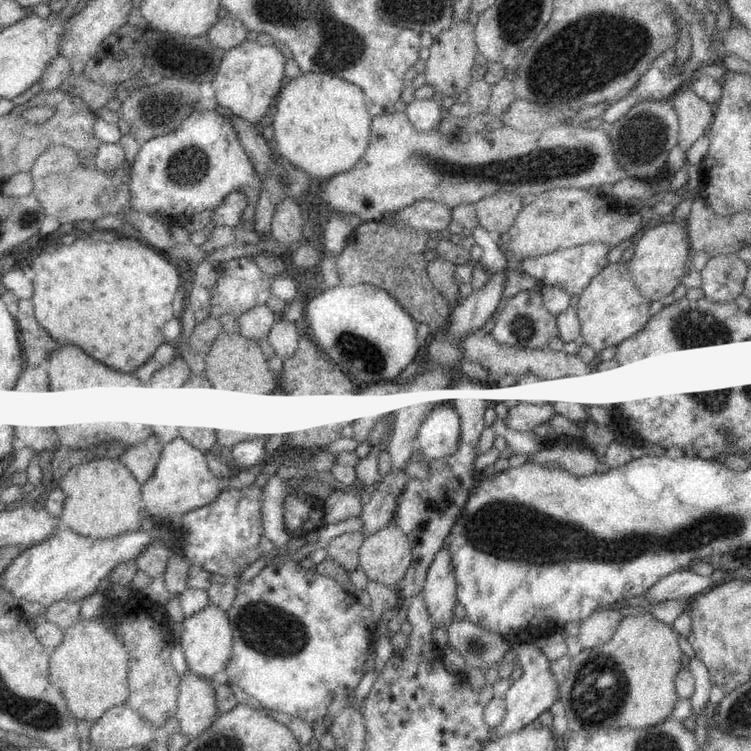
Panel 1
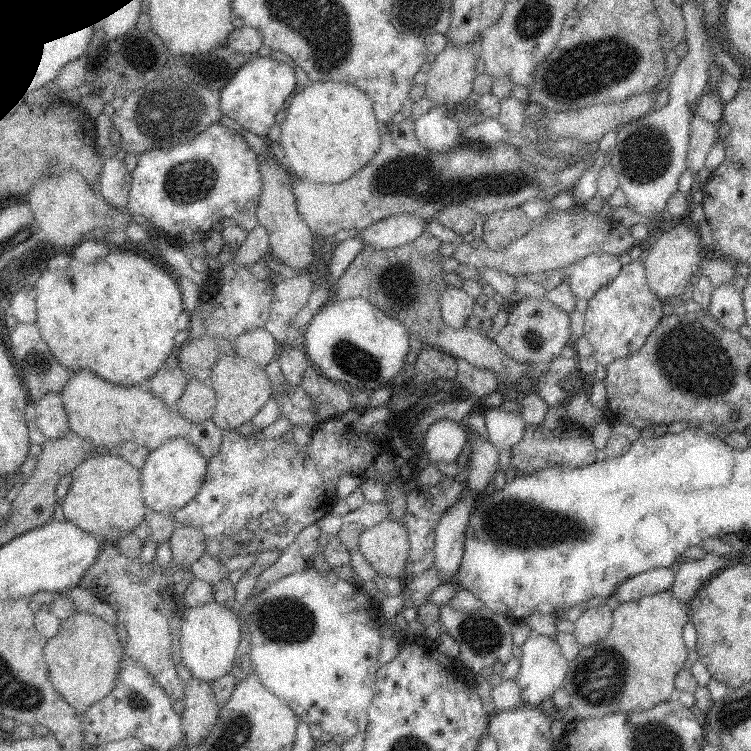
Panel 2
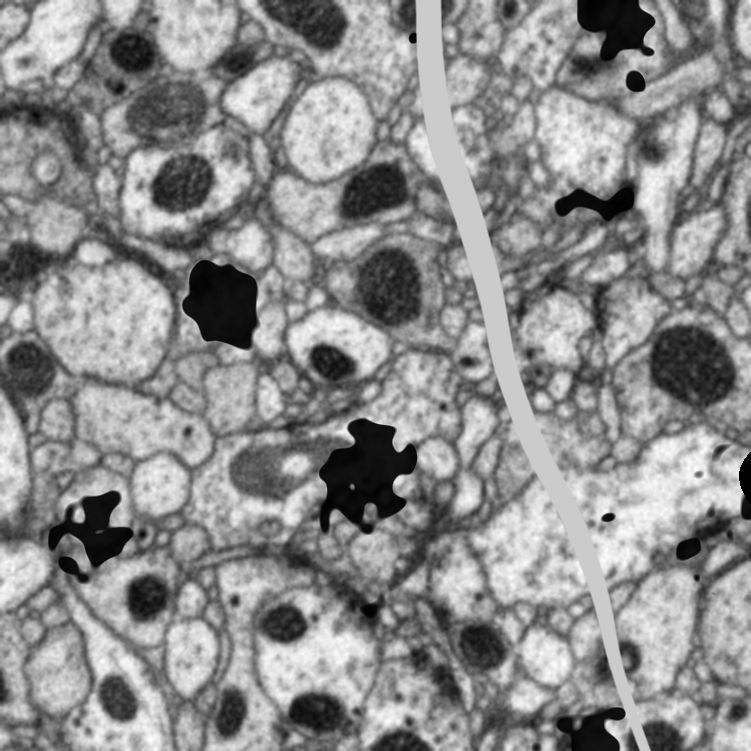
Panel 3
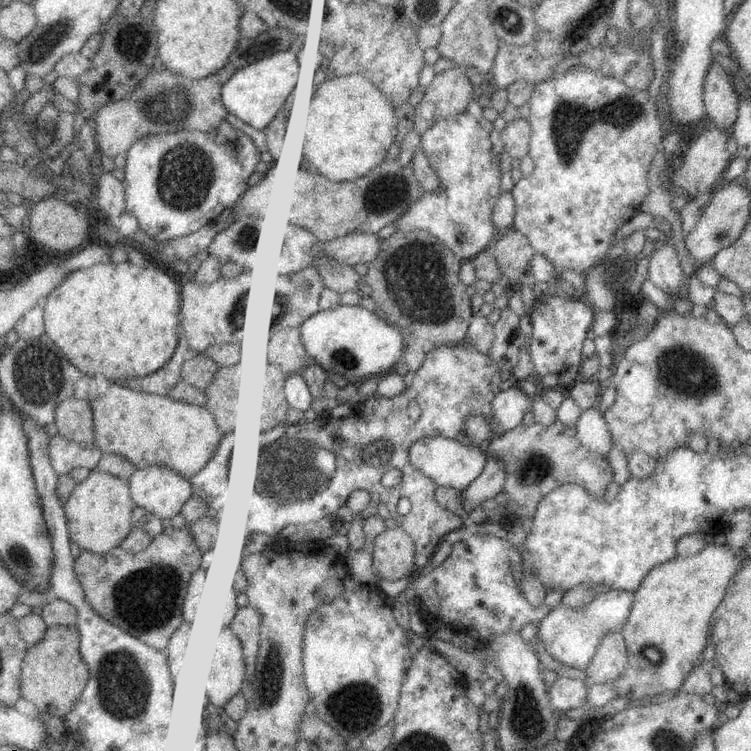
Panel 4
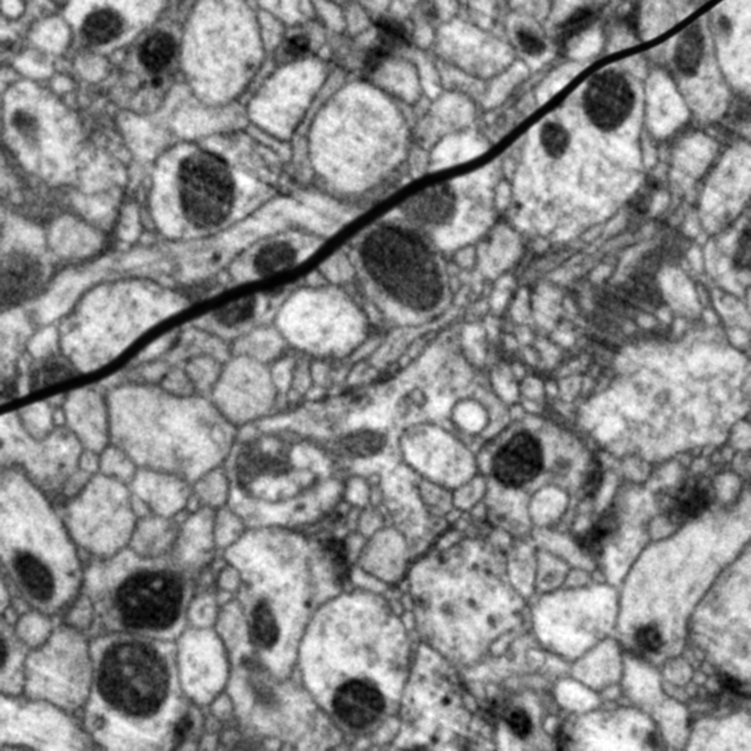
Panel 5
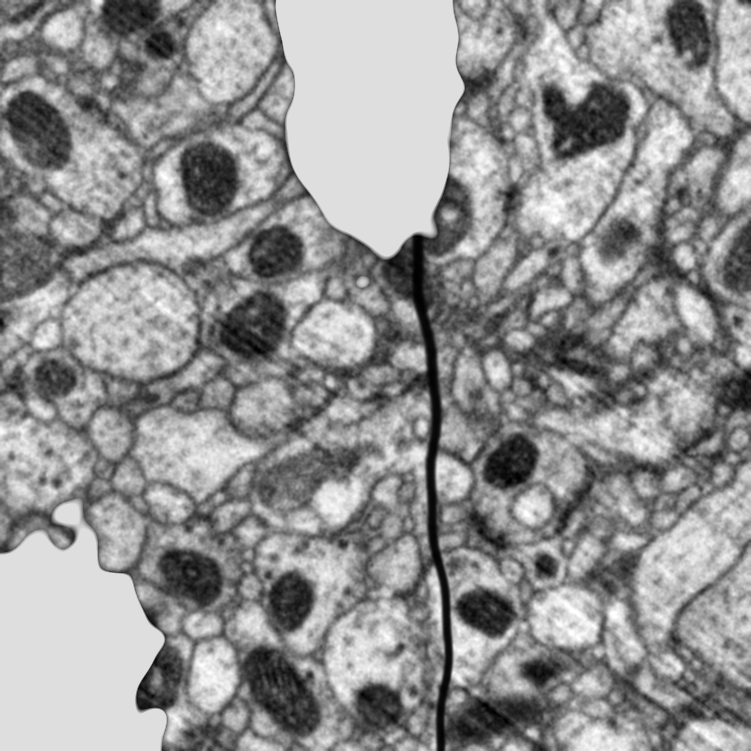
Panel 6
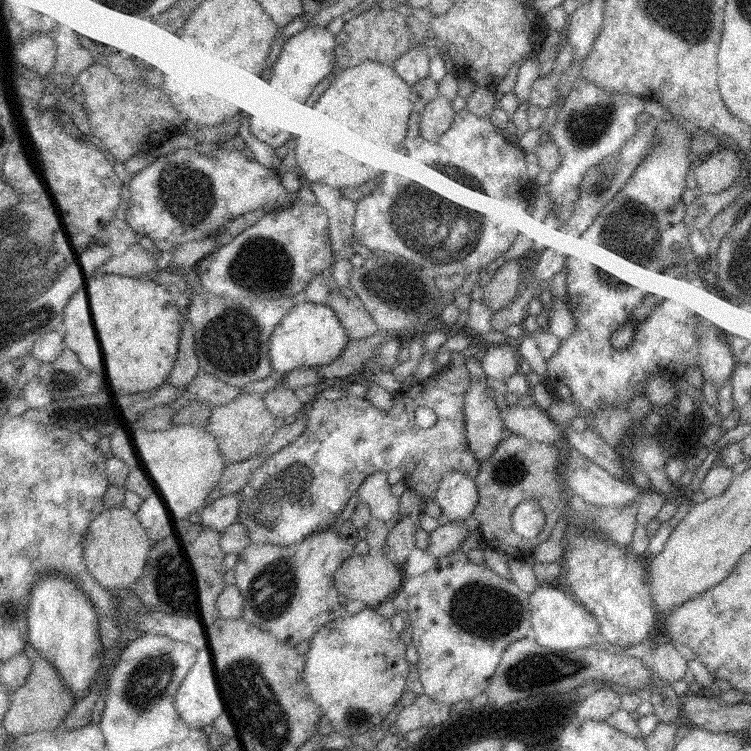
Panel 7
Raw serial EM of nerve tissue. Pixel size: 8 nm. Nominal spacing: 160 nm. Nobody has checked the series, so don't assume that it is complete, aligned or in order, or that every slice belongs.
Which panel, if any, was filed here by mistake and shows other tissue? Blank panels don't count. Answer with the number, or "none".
none

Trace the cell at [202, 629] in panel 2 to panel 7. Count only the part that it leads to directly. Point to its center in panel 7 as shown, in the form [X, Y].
[201, 696]

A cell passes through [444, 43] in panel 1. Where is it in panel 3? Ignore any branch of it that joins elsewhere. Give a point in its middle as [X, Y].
[463, 80]

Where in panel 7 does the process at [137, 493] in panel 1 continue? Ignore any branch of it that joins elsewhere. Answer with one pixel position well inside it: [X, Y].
[116, 548]

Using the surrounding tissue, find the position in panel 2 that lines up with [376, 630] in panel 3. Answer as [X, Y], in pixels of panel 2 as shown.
[390, 626]

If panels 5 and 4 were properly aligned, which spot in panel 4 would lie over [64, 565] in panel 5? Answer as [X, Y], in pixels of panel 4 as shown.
[58, 570]

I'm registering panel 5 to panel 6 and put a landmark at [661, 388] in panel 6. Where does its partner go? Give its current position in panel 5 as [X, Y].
[663, 382]

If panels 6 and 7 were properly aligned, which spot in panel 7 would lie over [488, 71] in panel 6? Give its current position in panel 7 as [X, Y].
[494, 69]

